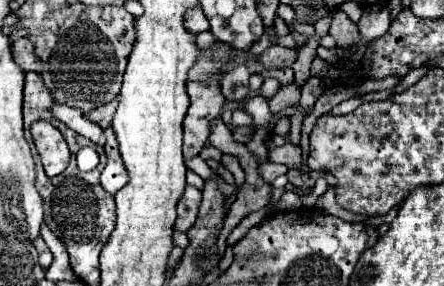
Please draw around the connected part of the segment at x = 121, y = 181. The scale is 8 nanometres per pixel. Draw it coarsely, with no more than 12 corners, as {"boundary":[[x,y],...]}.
{"boundary":[[104,128],[108,164],[100,184],[116,194],[126,182],[128,172],[116,150],[112,128]]}

